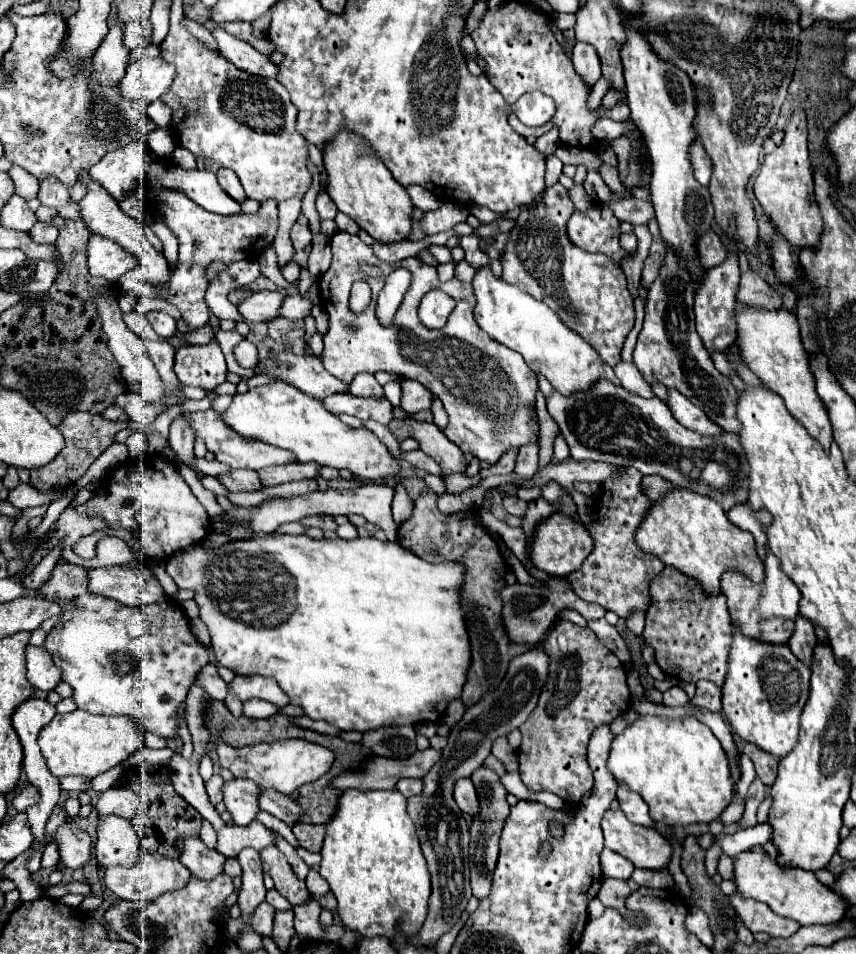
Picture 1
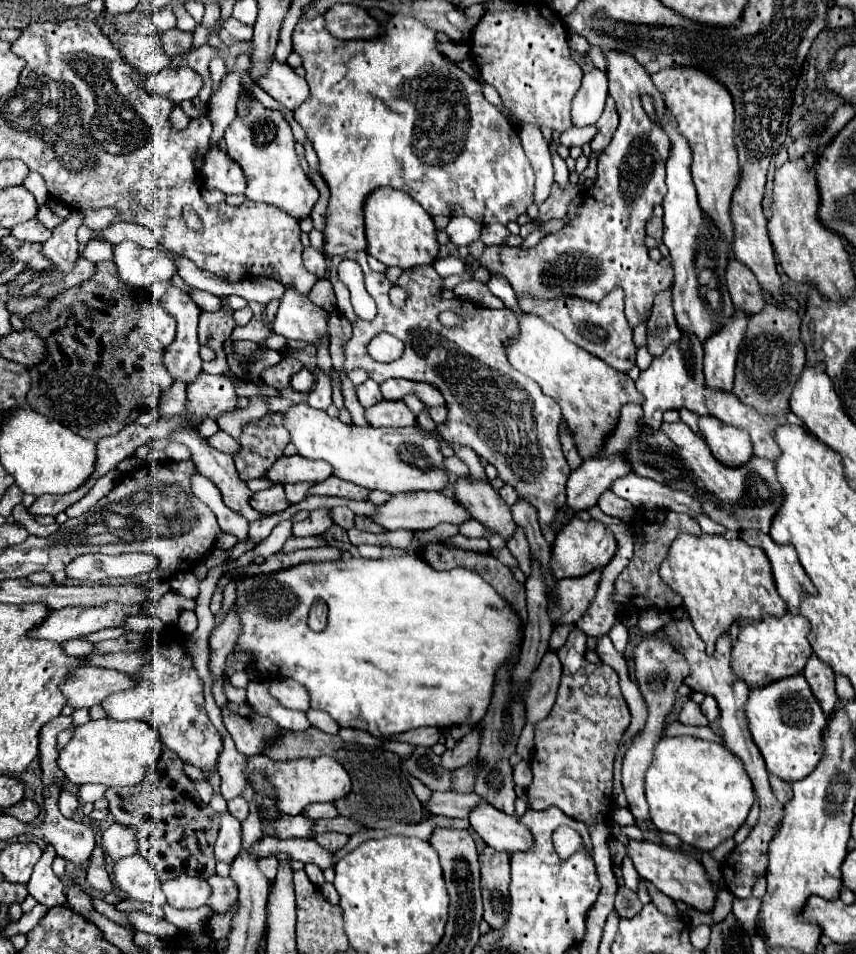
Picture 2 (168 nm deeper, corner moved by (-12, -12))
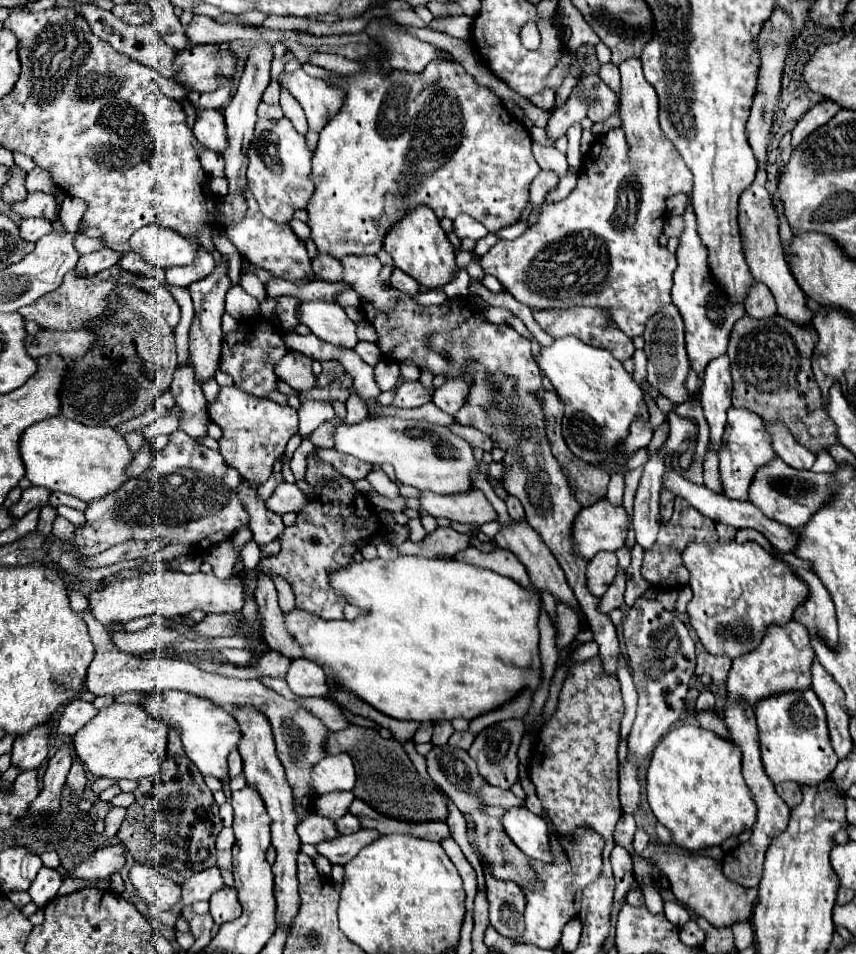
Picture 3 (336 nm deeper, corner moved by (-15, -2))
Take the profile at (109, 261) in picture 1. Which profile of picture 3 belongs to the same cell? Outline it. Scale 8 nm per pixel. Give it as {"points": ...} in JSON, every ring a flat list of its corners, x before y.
{"points":[[147,225,131,237,131,249,151,267,191,265,195,259,195,241,181,237,177,231,159,225]]}

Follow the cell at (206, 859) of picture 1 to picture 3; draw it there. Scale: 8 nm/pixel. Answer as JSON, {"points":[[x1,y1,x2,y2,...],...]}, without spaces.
{"points":[[223,887,217,893,211,895,209,899,211,905,211,917,217,925,223,925,227,921,233,921,241,915,241,907,239,907,239,899,237,899,237,891,235,887]]}

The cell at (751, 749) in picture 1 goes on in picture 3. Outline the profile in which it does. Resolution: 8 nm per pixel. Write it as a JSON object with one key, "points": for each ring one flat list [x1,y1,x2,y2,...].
{"points":[[793,781,777,783,775,789,777,789,777,793,783,797,783,801,785,801,789,807,795,807,795,805,801,803,801,785,799,785,799,783,793,783]]}

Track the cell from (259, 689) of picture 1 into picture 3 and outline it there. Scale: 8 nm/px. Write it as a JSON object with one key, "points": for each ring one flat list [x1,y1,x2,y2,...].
{"points":[[293,659,291,667,285,675,285,681,289,689,299,697,323,697,327,695,327,681,325,673,319,665,305,661,305,659]]}

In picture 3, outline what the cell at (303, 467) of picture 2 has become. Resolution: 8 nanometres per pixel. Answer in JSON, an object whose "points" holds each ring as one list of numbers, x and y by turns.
{"points":[[317,449,317,459,333,465,335,471,339,471,343,477,355,481,355,479,365,479,367,473,371,471,369,463,363,463,351,455,343,455,333,449]]}

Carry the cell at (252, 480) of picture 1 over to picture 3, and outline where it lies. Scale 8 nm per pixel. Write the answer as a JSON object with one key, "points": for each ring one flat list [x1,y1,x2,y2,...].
{"points":[[281,483,281,485,273,491,273,495,265,501,265,505,267,505,271,511,279,513,279,515,283,515,283,513,287,513,287,511,299,513,301,507,305,505,305,495,303,495,303,491,301,491,297,485]]}

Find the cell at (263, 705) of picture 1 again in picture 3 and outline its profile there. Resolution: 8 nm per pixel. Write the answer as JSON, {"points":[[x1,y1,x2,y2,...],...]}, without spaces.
{"points":[[309,697,309,699,297,699,297,703,301,707,305,707,309,713,313,713,315,717,319,717,327,729,331,731,339,731,341,727,347,727,349,723,343,719,341,711,337,709,335,703,323,699,323,697]]}

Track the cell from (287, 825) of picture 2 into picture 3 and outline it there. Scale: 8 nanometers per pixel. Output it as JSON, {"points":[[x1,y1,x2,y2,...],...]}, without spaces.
{"points":[[315,811,303,815,301,823,297,825,297,835,301,839,301,843,321,843,321,841,327,841,327,839,333,839,337,837,339,833,335,831,335,823,327,817,321,817,317,815]]}

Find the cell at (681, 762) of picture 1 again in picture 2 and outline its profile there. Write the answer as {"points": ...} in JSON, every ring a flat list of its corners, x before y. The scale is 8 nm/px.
{"points":[[680,735,662,737,656,745,654,761,646,775,646,799,650,805,650,819,658,831,674,833,682,839,682,843,700,851,712,851,722,841,734,837,734,833,746,821,750,807,754,805,754,791,744,767,740,767,738,759,732,757,720,743]]}

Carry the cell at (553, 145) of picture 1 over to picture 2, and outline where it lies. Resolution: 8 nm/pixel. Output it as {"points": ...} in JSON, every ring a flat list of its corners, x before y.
{"points":[[584,127,584,129,566,129,562,135,560,135,560,143,564,147,572,147,572,145,584,145,584,143,590,143,594,137,594,127]]}

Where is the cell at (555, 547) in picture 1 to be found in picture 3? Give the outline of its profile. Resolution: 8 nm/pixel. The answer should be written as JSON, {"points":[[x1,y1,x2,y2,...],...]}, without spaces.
{"points":[[607,499,597,501,591,507,583,507,573,521,573,551,587,561,599,551,617,551,625,545,627,529,629,521,623,507,613,507]]}

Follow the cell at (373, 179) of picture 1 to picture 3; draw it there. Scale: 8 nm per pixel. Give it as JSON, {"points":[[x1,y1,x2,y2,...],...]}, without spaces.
{"points":[[419,205,411,209,403,219,399,219,385,235,383,249,393,257,395,267,411,275,419,281,419,285,427,289,437,289,451,281,455,273,455,253,453,245,449,243,445,231,439,225,439,219,427,205]]}

